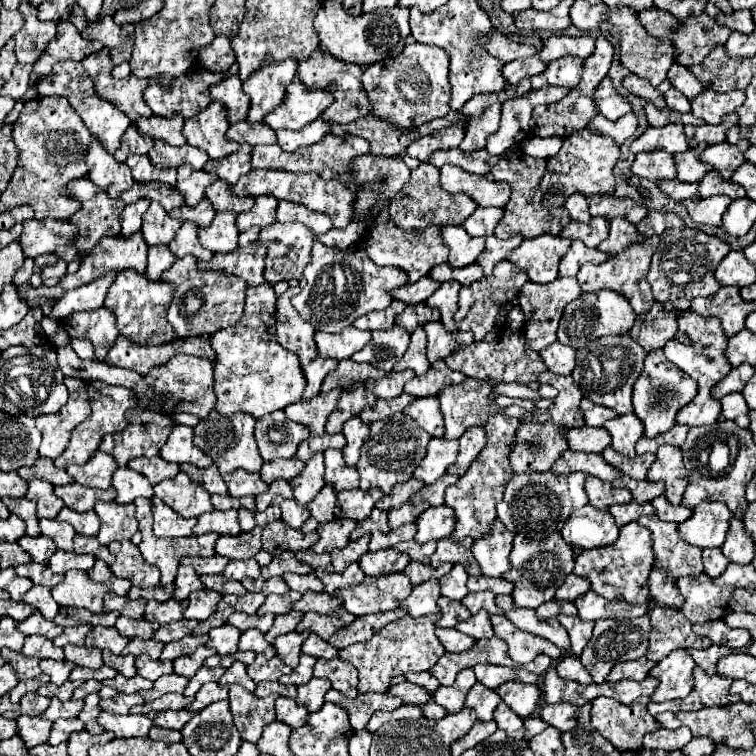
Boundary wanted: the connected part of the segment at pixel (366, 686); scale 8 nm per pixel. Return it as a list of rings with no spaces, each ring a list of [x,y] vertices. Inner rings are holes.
[[[404,615],[392,621],[390,625],[386,625],[370,641],[354,643],[342,649],[340,659],[350,661],[358,669],[358,679],[360,679],[358,693],[368,693],[368,691],[384,693],[390,687],[392,677],[404,675],[408,671],[428,671],[446,653],[434,629],[436,629],[436,623],[432,617],[414,619],[414,617]]]

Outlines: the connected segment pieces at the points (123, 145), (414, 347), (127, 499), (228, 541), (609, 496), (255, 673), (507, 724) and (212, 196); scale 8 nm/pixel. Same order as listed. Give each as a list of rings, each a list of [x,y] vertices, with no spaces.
[[[130,125],[120,141],[120,149],[116,149],[114,153],[114,159],[116,161],[126,161],[126,157],[130,153],[138,153],[138,155],[146,155],[150,149],[152,149],[152,139],[150,137],[144,137],[136,125]]]
[[[422,325],[416,327],[404,357],[394,365],[394,371],[404,371],[404,369],[414,369],[416,375],[424,375],[430,369],[430,363],[426,359],[426,333]]]
[[[120,467],[114,473],[112,487],[118,491],[118,497],[116,497],[118,503],[132,503],[138,497],[150,499],[154,495],[152,483],[128,467]]]
[[[254,527],[252,531],[242,531],[238,535],[220,535],[216,541],[216,553],[228,559],[250,559],[262,549],[260,535],[262,527]]]
[[[598,477],[586,479],[586,493],[590,497],[590,503],[600,509],[616,505],[616,503],[632,501],[632,493],[628,493],[628,489],[616,489],[612,487],[612,483],[604,483]]]
[[[262,653],[256,655],[256,659],[248,665],[248,675],[254,683],[260,683],[260,681],[278,681],[280,675],[284,673],[290,673],[292,667],[284,665],[284,661],[280,661],[280,657],[272,657],[272,659],[266,659]]]
[[[500,701],[500,705],[496,707],[494,721],[498,723],[498,729],[506,731],[510,737],[522,739],[522,735],[524,735],[524,721],[504,701]]]
[[[214,181],[206,189],[206,197],[212,201],[216,211],[234,211],[234,213],[244,213],[254,205],[254,197],[236,197],[232,193],[232,185],[226,181]]]

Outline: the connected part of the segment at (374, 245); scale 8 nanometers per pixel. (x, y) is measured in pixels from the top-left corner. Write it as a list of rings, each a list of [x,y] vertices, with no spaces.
[[[392,221],[376,225],[374,229],[368,231],[366,249],[368,249],[368,257],[376,265],[392,265],[404,269],[408,273],[410,283],[428,275],[432,267],[448,261],[448,247],[440,237],[440,229],[424,229],[424,233],[402,233],[402,229],[396,227]]]

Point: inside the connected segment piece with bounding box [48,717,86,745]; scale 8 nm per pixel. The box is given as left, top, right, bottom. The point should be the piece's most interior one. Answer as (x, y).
(62, 729)

